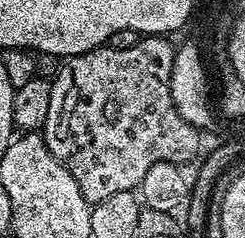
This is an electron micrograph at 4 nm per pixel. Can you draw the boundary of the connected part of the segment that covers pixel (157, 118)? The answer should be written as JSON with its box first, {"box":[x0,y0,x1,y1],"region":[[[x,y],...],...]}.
{"box":[40,34,200,206],"region":[[[146,34],[136,46],[94,48],[91,52],[69,57],[58,77],[53,77],[48,118],[40,134],[46,140],[46,149],[66,165],[72,178],[76,178],[76,186],[80,186],[84,198],[92,206],[104,198],[112,198],[112,194],[137,189],[144,174],[148,174],[156,162],[185,164],[195,159],[200,132],[189,125],[173,105],[169,79],[172,78],[175,45],[166,40],[169,39],[162,34]]]}

